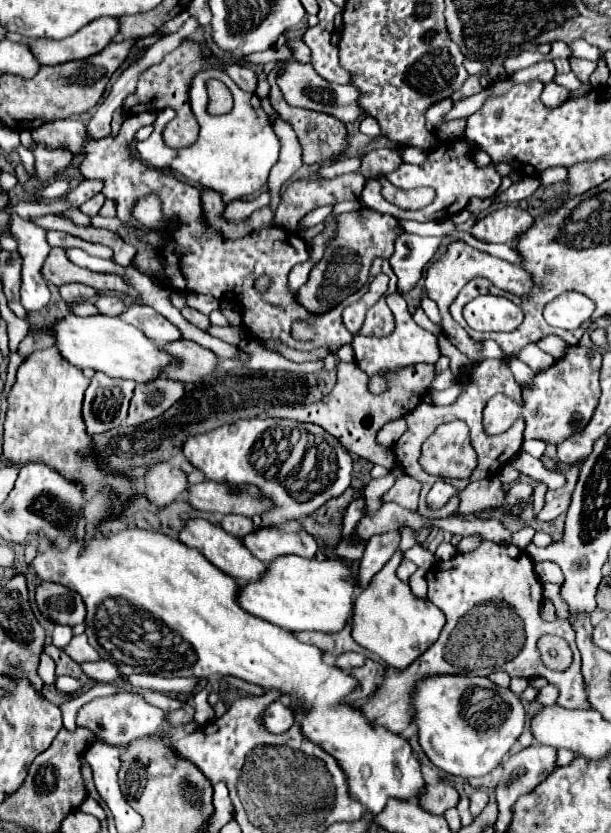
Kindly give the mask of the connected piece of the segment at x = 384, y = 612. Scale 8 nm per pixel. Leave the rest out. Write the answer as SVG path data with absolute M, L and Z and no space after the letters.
M400 527L399 531L401 541L395 555L371 579L369 587L363 589L353 603L351 633L361 647L375 653L381 661L385 661L391 667L405 669L409 663L413 663L425 649L429 649L437 641L441 629L445 627L445 613L437 609L433 603L429 603L427 599L417 599L411 593L409 585L395 577L395 569L403 560L403 552L417 545L410 527Z

